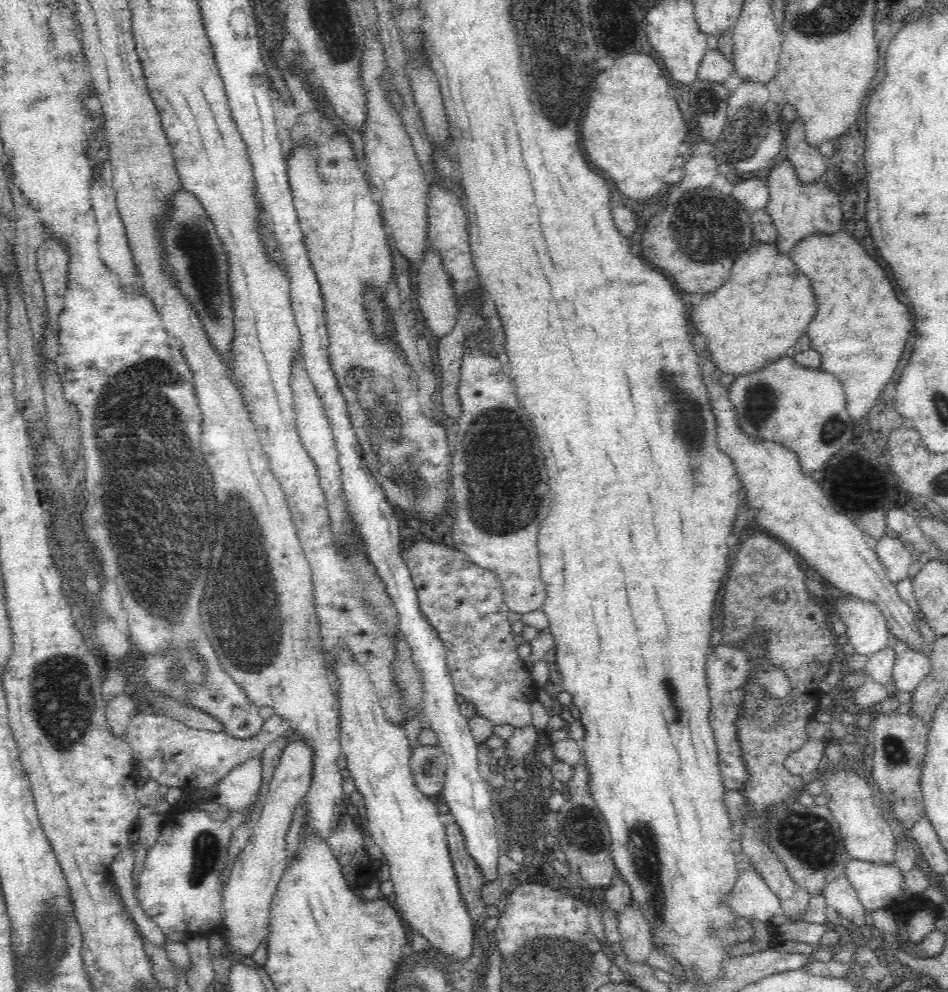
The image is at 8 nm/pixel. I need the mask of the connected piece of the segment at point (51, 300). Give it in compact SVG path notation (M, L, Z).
M56 242L43 244L37 250L37 265L41 272L45 301L48 314L48 323L52 325L52 330L58 330L58 312L62 310L64 302L62 296L66 292L66 268L68 268L68 254L62 246Z

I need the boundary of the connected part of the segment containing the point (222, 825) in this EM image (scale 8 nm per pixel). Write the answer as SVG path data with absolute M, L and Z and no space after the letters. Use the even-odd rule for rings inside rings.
M188 800L177 805L176 823L160 829L138 876L135 893L138 904L168 936L187 936L200 930L206 921L214 921L212 928L216 931L221 919L224 888L221 872L233 831L225 820L214 821L199 805Z

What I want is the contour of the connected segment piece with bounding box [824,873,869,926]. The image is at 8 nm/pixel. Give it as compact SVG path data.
M842 873L840 876L834 878L831 882L826 883L824 898L827 906L834 908L836 912L842 917L847 918L850 922L856 926L868 926L868 910L862 906L862 903L859 901L856 889L848 880L848 877Z

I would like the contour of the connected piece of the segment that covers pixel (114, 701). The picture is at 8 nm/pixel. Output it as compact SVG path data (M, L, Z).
M131 693L114 695L105 704L105 715L112 735L124 736L127 732L128 723L137 712L136 699Z

